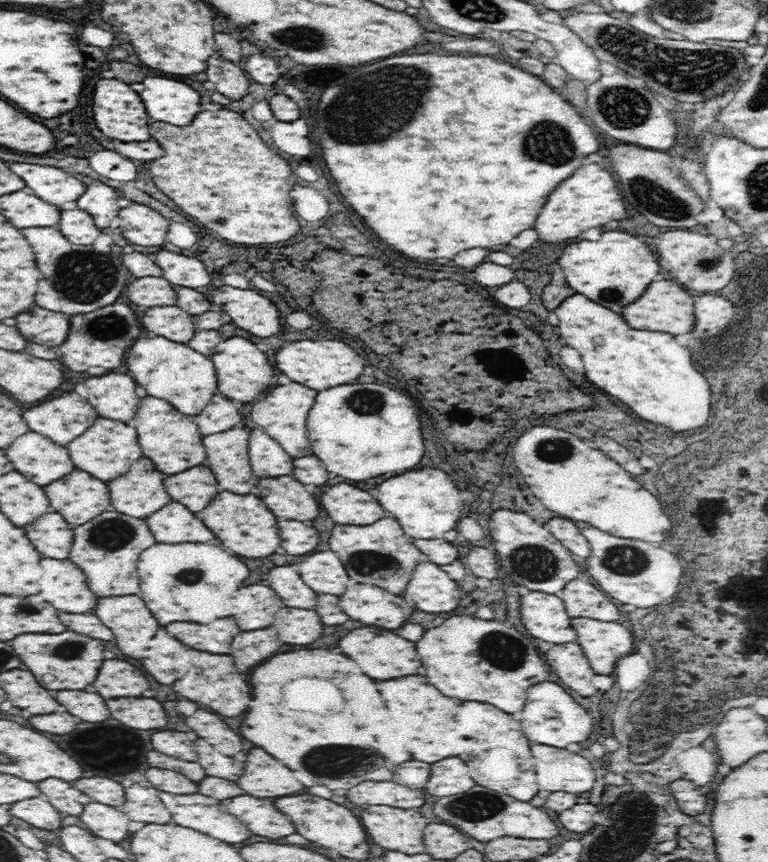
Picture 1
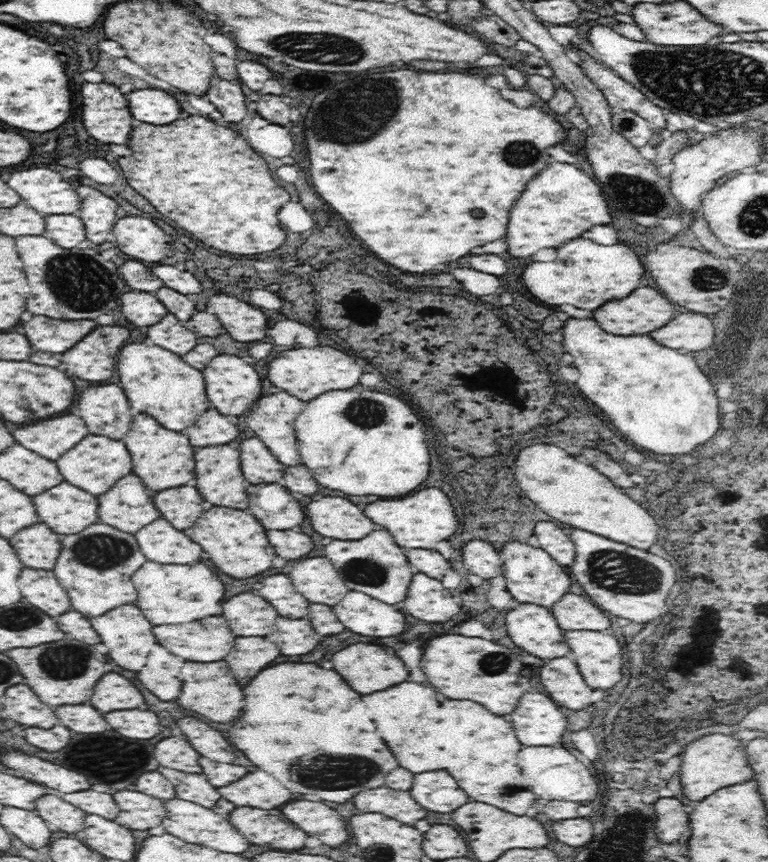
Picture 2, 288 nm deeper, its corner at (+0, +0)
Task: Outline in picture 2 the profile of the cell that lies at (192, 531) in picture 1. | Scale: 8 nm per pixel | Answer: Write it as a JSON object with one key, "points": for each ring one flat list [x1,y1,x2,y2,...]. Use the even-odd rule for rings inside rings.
{"points":[[166,518,154,520,134,536,140,544,142,554,150,562,194,564,200,562,200,554,204,552,200,544,188,538,182,530,176,530]]}

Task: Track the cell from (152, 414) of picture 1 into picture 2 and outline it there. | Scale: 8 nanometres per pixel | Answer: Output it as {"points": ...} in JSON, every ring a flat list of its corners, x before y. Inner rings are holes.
{"points":[[138,414,132,422,132,428,124,436,124,444,132,456,132,466,134,474,140,476,144,486,152,492,158,494,162,490,194,484,196,478,196,448,190,444,190,438,184,432,168,430,160,426,154,418,148,414]]}

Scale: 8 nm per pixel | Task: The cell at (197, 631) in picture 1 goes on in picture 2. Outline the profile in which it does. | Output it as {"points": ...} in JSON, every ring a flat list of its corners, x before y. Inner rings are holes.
{"points":[[222,616,202,618,198,622,188,622,180,626,154,626,154,634,158,638,158,644,168,648,172,654,190,660,190,662,218,662,224,660,224,656,234,646,234,634,228,628,228,622]]}

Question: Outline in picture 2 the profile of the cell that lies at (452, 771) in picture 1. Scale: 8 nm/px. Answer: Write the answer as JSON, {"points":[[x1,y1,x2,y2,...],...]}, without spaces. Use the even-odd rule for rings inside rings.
{"points":[[446,770,416,774,414,784,408,792,424,810,440,814,452,814,454,810,464,808,466,802,472,802]]}

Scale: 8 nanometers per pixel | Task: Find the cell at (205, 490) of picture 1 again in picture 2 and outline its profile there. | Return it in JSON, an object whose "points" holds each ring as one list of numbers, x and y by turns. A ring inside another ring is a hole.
{"points":[[194,484,162,490,154,494,154,506,176,530,190,530,198,518,212,506,202,498]]}

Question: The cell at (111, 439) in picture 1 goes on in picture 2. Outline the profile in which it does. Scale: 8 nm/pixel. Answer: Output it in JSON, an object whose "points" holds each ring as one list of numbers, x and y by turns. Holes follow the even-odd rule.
{"points":[[88,434,84,440,80,440,72,450,68,450,60,460,58,460,58,470,64,478,64,482,70,482,96,498,104,492,108,492,120,478,126,474,132,474,132,456,124,444,124,440,112,440,108,436,96,436]]}

